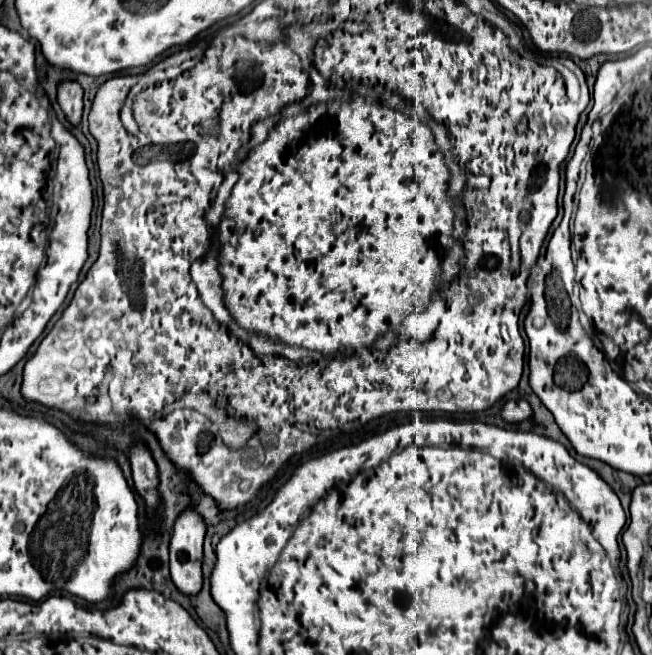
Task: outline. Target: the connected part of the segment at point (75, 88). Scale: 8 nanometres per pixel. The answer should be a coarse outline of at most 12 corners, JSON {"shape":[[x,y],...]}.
{"shape":[[78,82],[58,88],[58,104],[72,126],[82,118]]}

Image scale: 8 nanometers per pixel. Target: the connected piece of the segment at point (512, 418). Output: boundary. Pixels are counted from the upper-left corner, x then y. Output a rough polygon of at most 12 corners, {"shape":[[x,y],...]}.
{"shape":[[508,400],[500,408],[506,422],[522,422],[532,416],[526,400]]}

